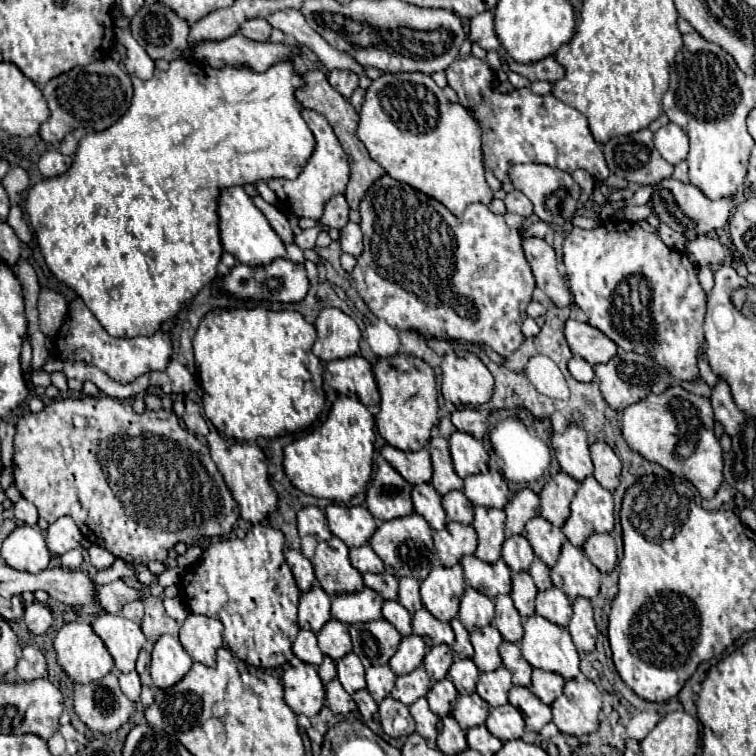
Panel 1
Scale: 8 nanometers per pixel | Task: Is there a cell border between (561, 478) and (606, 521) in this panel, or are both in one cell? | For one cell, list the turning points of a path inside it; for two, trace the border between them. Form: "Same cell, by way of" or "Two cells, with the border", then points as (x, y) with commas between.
Two cells, with the border (562, 527), (563, 524), (567, 521), (568, 515), (570, 515), (570, 505), (572, 499), (575, 499), (576, 491), (579, 489), (580, 483)

